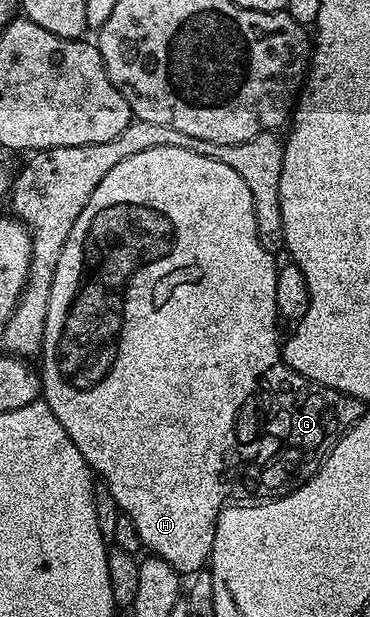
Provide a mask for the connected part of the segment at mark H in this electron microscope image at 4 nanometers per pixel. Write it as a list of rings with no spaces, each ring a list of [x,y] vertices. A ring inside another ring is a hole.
[[[166,146],[149,148],[149,152],[137,152],[137,156],[121,160],[121,164],[112,168],[105,180],[93,188],[89,204],[85,204],[81,216],[77,216],[77,224],[73,224],[65,248],[61,248],[57,272],[53,272],[41,351],[42,401],[53,408],[53,416],[61,420],[61,428],[69,432],[69,440],[77,444],[77,452],[85,456],[87,467],[107,483],[120,511],[131,517],[142,545],[183,576],[194,575],[211,560],[215,510],[219,510],[219,502],[223,502],[223,494],[227,494],[227,486],[231,486],[231,482],[223,482],[223,474],[231,470],[231,446],[223,446],[223,438],[227,438],[231,426],[235,426],[231,418],[243,418],[243,410],[261,410],[261,398],[267,398],[267,394],[251,394],[255,386],[291,386],[291,394],[299,390],[299,374],[294,374],[284,362],[281,337],[275,331],[275,321],[281,318],[277,306],[275,261],[259,243],[253,196],[249,196],[245,180],[241,180],[229,164],[221,164],[221,160],[197,156],[197,152],[185,148]]]

